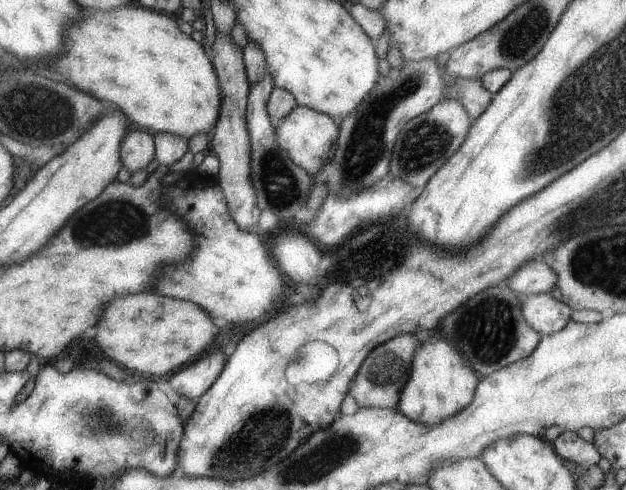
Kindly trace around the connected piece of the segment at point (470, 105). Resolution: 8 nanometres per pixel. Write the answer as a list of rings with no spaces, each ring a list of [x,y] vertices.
[[[439,54],[433,57],[437,68],[439,68],[439,76],[445,80],[445,92],[443,96],[447,99],[454,99],[461,102],[461,106],[465,108],[469,119],[475,121],[485,108],[488,108],[492,95],[483,88],[480,80],[475,78],[455,78],[453,74],[447,74],[445,68],[445,60],[447,54]]]

